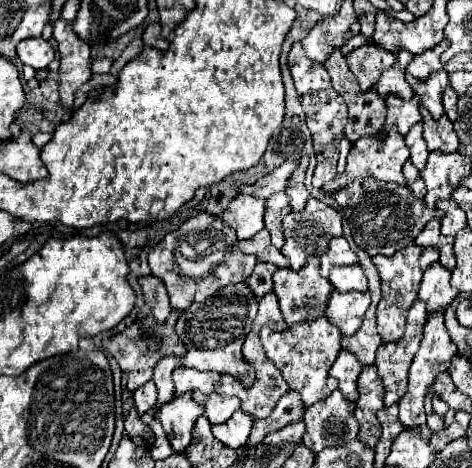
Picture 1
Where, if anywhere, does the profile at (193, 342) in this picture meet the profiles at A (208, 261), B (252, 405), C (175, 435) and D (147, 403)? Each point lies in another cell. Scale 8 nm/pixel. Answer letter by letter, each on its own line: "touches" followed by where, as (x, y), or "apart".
A: touches (213, 293)
B: touches (232, 374)
C: touches (164, 403)
D: touches (157, 391)

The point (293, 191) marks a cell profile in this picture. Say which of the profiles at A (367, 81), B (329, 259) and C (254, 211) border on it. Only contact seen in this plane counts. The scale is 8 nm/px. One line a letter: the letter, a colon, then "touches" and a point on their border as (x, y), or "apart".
A: apart
B: apart
C: apart

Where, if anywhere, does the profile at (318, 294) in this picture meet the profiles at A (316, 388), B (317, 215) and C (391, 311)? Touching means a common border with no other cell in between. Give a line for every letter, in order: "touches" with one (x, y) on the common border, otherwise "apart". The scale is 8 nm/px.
A: touches (305, 321)
B: touches (304, 264)
C: apart

